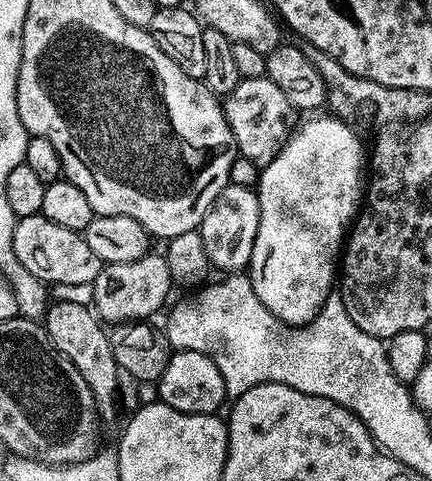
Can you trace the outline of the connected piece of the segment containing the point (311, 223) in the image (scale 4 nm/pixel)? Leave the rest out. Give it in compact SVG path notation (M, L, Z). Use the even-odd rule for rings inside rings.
M320 117L309 118L312 120L297 135L295 132L294 138L281 151L279 157L268 167L261 170L258 184L260 220L258 221L258 237L254 241L252 262L250 264L252 288L258 297L258 301L262 301L262 305L266 305L266 309L270 309L272 316L281 324L289 323L287 326L292 329L299 329L311 324L312 320L320 314L320 310L324 307L324 302L328 300L328 296L333 294L334 280L338 275L338 260L341 258L346 236L349 234L350 228L361 210L362 200L366 194L366 151L360 148L361 136L357 132L350 130L348 126L335 117L327 117L328 119L316 118Z

